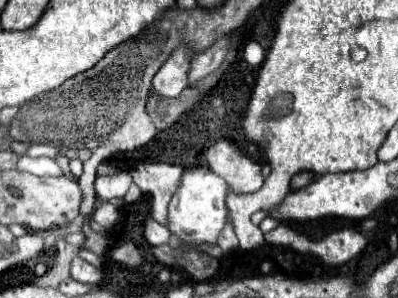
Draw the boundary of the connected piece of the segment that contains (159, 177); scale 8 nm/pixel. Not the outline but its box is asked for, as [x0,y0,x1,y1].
[131,163,182,224]

